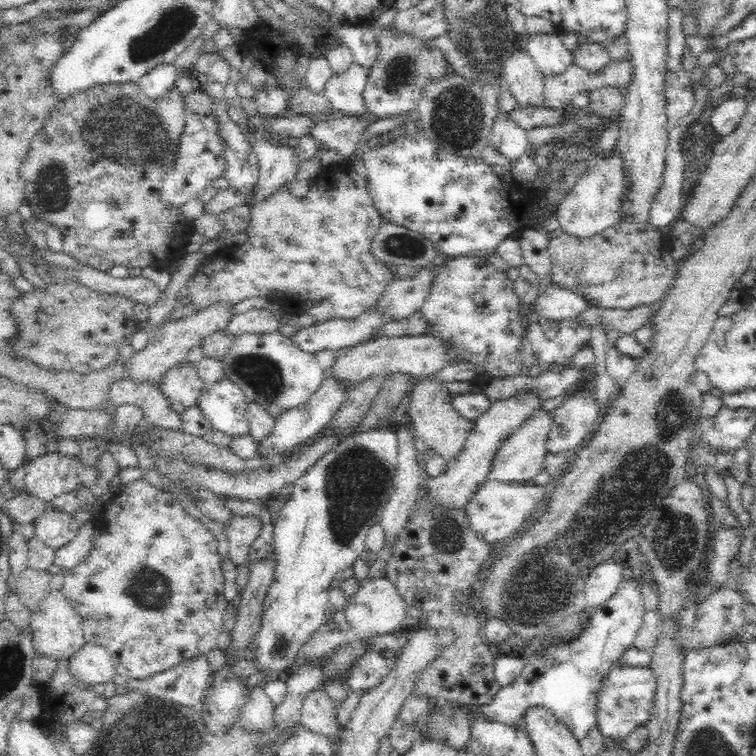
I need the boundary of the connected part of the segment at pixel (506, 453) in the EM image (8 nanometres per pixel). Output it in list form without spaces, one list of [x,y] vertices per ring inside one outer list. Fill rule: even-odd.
[[[536,412],[522,423],[511,436],[504,442],[492,461],[492,472],[488,479],[498,480],[502,483],[530,483],[534,476],[538,476],[542,470],[545,470],[545,458],[547,450],[545,449],[548,433],[553,422],[536,422]]]

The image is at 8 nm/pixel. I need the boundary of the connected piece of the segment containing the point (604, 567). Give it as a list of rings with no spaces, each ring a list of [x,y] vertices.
[[[613,560],[601,562],[594,566],[587,577],[584,592],[588,606],[600,606],[610,600],[624,582],[622,566]]]

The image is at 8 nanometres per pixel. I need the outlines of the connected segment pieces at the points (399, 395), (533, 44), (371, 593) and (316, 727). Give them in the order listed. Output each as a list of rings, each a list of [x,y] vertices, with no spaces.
[[[394,372],[388,375],[382,384],[382,388],[377,392],[371,402],[370,410],[361,420],[361,425],[352,432],[351,436],[360,432],[376,429],[380,427],[382,421],[387,421],[388,410],[396,406],[404,398],[407,391],[411,390],[413,379],[405,372]]]
[[[555,34],[531,35],[527,53],[534,59],[544,78],[562,74],[573,63],[573,52],[567,50]]]
[[[382,577],[376,580],[368,578],[361,580],[358,592],[345,601],[343,611],[353,637],[364,641],[373,636],[391,634],[394,630],[399,630],[407,616],[406,607],[406,601],[402,598],[402,594],[398,593],[398,589],[388,578]]]
[[[322,687],[304,696],[300,713],[302,726],[311,732],[329,736],[332,740],[341,733],[332,699]]]

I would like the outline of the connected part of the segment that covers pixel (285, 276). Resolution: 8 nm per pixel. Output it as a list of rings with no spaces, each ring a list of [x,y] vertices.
[[[353,169],[324,172],[309,183],[309,191],[301,199],[280,187],[272,196],[250,209],[248,235],[242,251],[219,250],[202,263],[188,279],[188,293],[196,308],[210,306],[214,302],[249,302],[251,300],[279,304],[286,312],[298,308],[313,316],[314,322],[332,319],[350,320],[366,312],[382,296],[394,276],[390,266],[372,254],[372,243],[380,225],[382,215],[374,206],[367,191],[366,180]]]

